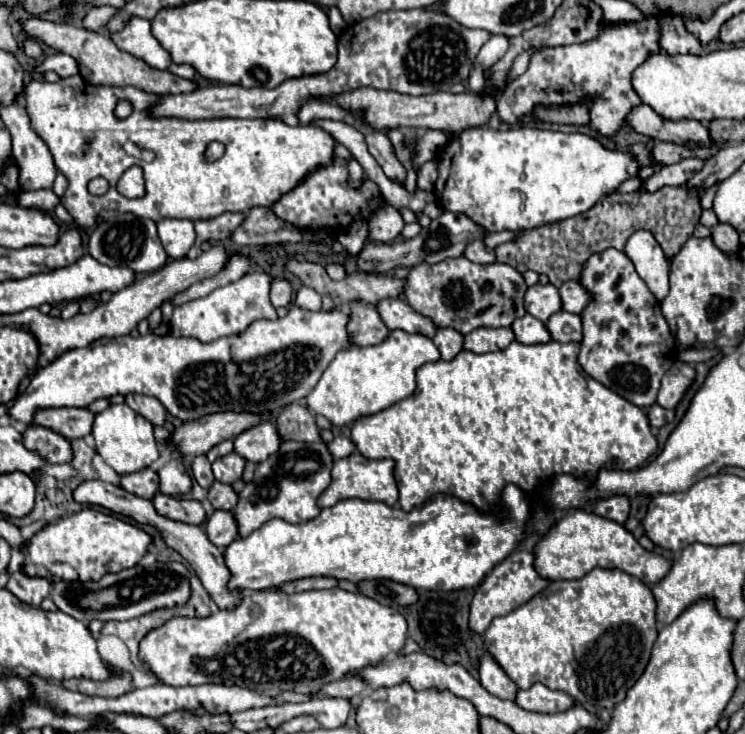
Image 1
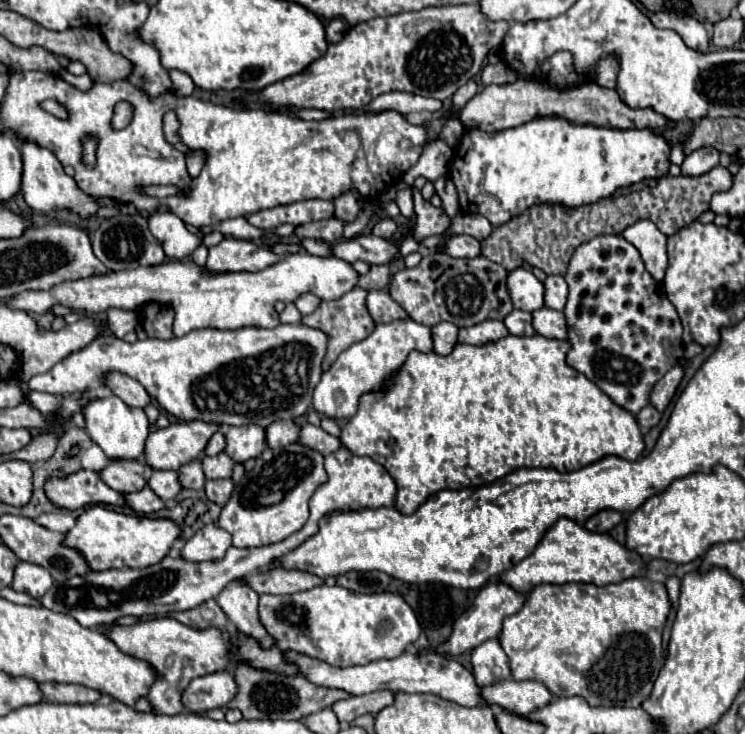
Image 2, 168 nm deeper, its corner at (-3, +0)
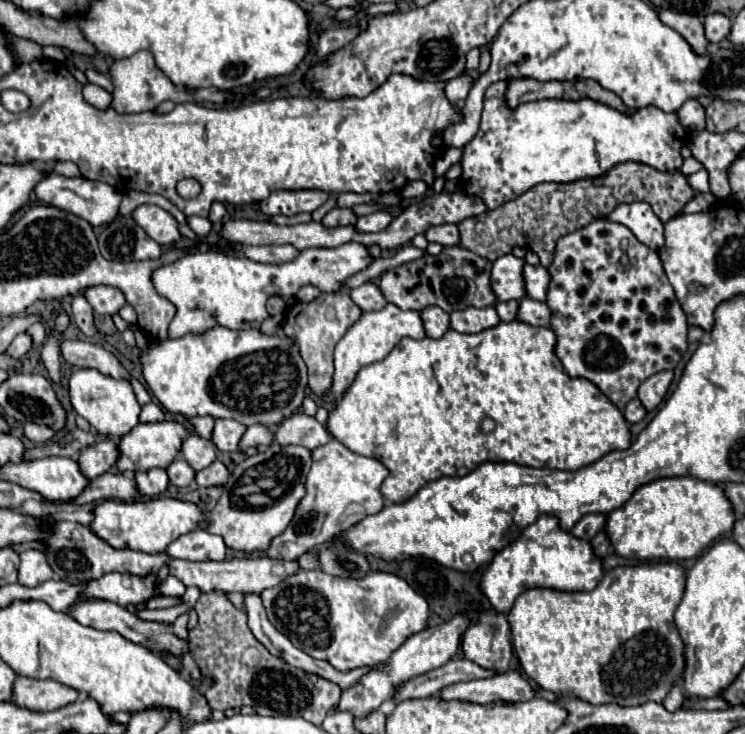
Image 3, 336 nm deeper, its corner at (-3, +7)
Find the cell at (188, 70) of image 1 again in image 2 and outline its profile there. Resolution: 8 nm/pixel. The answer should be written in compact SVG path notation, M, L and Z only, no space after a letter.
M171 70L169 74L171 74L171 80L173 80L171 92L175 96L191 96L191 92L195 88L195 84L191 82L191 78L187 78L187 74L183 74L179 70Z

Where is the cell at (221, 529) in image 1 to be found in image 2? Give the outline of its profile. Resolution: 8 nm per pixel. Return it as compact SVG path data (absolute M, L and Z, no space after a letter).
M207 524L193 538L189 538L181 548L181 558L189 562L207 562L221 560L231 546L231 534L219 530L215 524Z

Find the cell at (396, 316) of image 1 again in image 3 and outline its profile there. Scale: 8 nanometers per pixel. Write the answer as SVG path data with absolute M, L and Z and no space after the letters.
M363 283L357 289L351 289L351 299L363 309L363 311L377 311L387 305L383 293L375 283Z

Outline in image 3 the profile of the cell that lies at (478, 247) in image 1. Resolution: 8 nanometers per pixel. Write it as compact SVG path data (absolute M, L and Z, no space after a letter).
M437 225L429 227L425 233L425 239L429 243L439 243L443 247L453 247L459 243L459 229L457 225Z

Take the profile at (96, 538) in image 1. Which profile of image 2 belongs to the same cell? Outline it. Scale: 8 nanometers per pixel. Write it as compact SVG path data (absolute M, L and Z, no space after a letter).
M89 506L79 518L73 530L67 532L65 546L77 548L89 562L93 572L109 568L143 568L163 560L175 540L181 536L181 528L169 518L147 518L137 514L115 512L105 506Z

